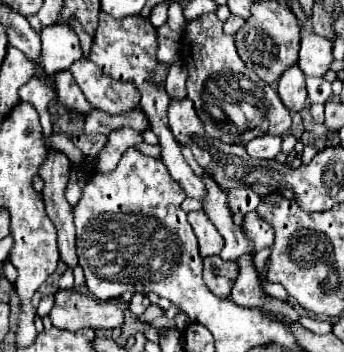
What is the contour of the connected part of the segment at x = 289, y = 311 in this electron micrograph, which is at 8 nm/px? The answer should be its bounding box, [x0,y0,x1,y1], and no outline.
[229,267,300,323]

